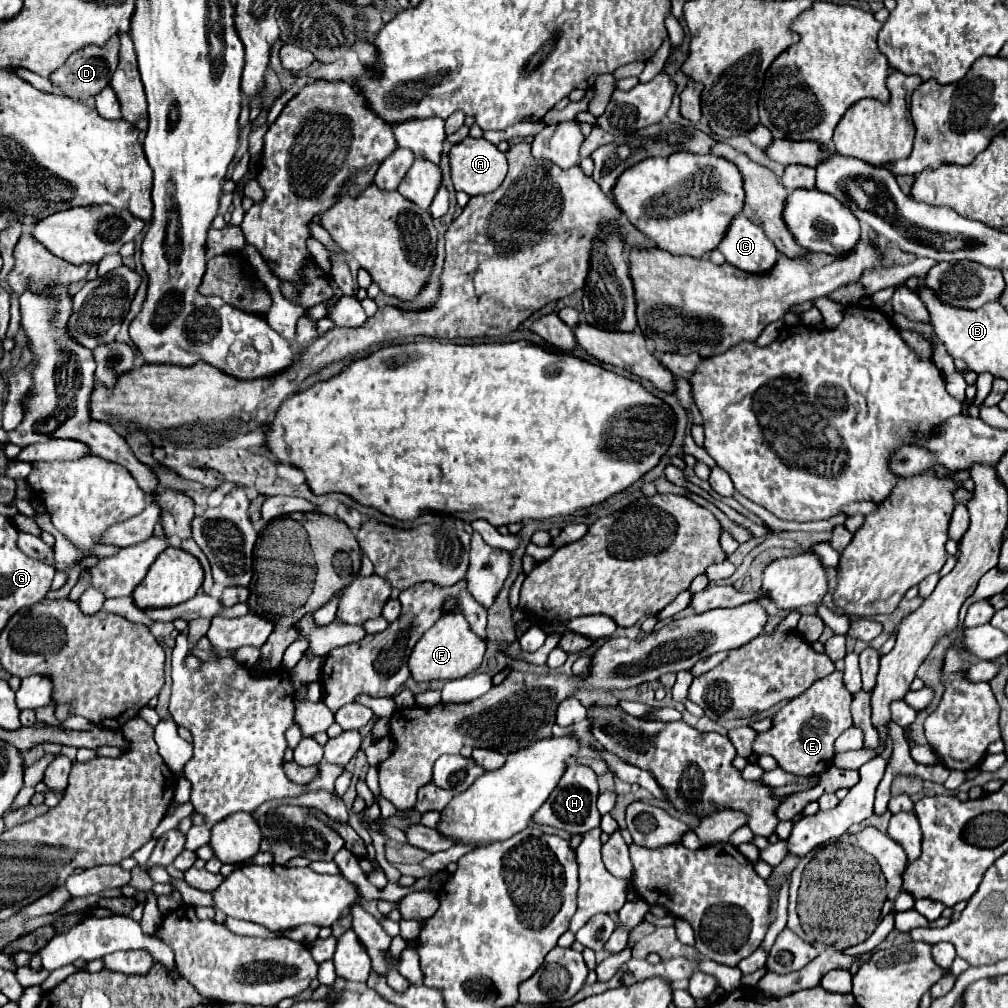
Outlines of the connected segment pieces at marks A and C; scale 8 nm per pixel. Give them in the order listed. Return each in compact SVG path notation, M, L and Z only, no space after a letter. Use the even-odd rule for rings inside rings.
M467 136L463 142L459 142L451 148L449 160L451 160L451 178L453 178L453 184L455 184L455 190L467 192L469 196L479 196L479 194L493 192L503 182L503 178L507 174L505 154L499 152L485 138L475 140L475 138Z
M743 214L731 222L719 250L731 266L749 274L769 272L779 258L775 244Z

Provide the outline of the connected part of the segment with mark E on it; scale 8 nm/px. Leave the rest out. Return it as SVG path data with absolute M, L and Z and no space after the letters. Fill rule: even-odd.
M843 672L815 682L805 694L789 700L775 716L773 726L767 732L759 732L753 740L755 754L769 754L775 758L779 768L793 776L813 776L827 770L833 762L833 742L843 730L853 726L851 720L851 692L843 684Z

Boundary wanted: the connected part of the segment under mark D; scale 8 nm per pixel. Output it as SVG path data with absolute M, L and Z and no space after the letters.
M111 36L103 46L87 44L81 50L73 52L71 58L49 78L53 80L55 86L61 88L61 92L73 100L85 100L95 94L99 94L105 86L109 86L109 78L113 76L117 68L117 54L119 54L119 38Z

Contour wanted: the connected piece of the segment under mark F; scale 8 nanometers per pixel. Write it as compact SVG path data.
M447 614L441 616L433 628L429 628L421 640L415 644L409 656L409 672L415 682L431 682L431 680L455 680L471 674L479 668L483 654L487 650L487 642L473 634L469 622L463 614Z

